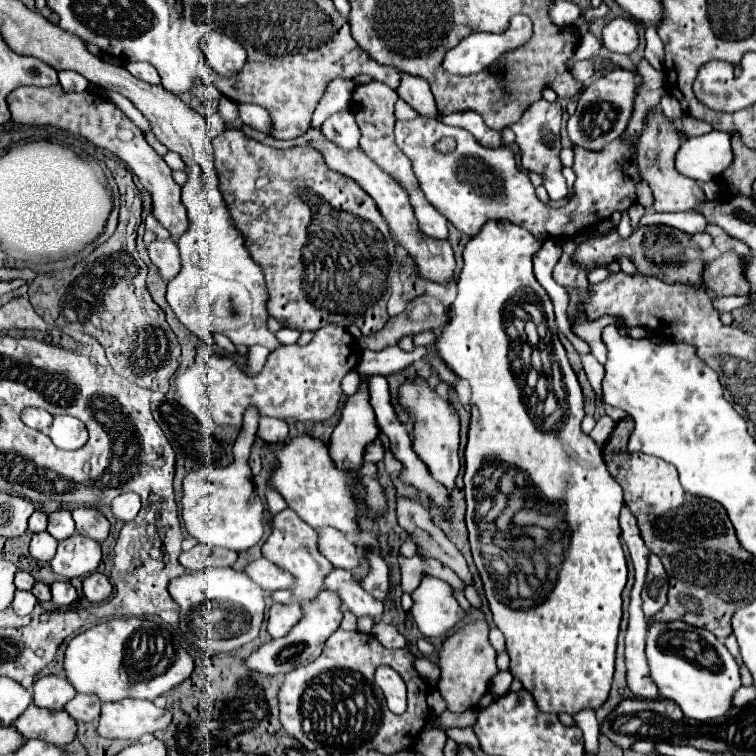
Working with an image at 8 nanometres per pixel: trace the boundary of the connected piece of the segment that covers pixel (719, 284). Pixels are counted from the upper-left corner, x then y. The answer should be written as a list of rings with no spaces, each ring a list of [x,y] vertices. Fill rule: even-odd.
[[[729,250],[717,260],[707,264],[703,272],[703,280],[717,296],[749,294],[751,284],[747,284],[743,276],[743,266],[747,266],[747,258]]]

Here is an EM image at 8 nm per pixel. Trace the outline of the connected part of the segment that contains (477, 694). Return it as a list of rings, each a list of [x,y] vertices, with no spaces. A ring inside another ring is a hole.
[[[475,622],[475,624],[465,626],[463,630],[455,632],[453,636],[449,636],[443,642],[443,648],[439,652],[441,676],[439,676],[437,688],[447,702],[447,710],[451,710],[455,714],[477,708],[481,704],[481,698],[485,696],[485,692],[489,692],[489,682],[499,672],[497,664],[495,664],[497,652],[489,644],[487,634],[489,634],[487,622]]]

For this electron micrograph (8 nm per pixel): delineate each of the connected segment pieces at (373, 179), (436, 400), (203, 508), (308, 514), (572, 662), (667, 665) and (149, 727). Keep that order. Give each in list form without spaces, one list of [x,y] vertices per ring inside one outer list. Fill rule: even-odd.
[[[245,124],[241,126],[241,132],[261,144],[267,144],[267,146],[275,146],[275,148],[287,148],[287,146],[311,146],[315,150],[321,152],[321,156],[325,158],[325,164],[355,180],[363,190],[369,192],[369,196],[375,200],[377,208],[381,210],[391,234],[395,236],[395,240],[407,248],[407,252],[413,256],[417,268],[419,268],[419,274],[425,276],[427,280],[433,280],[433,282],[447,282],[455,270],[455,258],[453,258],[453,248],[449,246],[449,240],[431,240],[431,236],[423,234],[419,230],[419,226],[415,224],[415,212],[411,212],[411,202],[409,202],[409,196],[403,192],[403,188],[399,188],[399,184],[395,184],[395,178],[393,176],[387,176],[387,172],[383,172],[383,168],[379,168],[373,160],[367,160],[367,154],[361,150],[361,148],[355,148],[355,150],[341,150],[337,148],[335,144],[331,144],[323,134],[321,130],[307,130],[303,136],[295,138],[295,140],[275,140],[271,136],[265,136],[261,132],[255,132],[253,128],[247,128]]]
[[[407,378],[399,386],[399,406],[413,420],[413,450],[427,464],[431,476],[445,484],[449,490],[455,486],[455,478],[459,472],[459,414],[453,410],[447,398],[441,398],[433,386],[429,386],[423,378]]]
[[[249,408],[245,414],[243,430],[235,442],[235,462],[227,468],[209,468],[201,466],[193,470],[183,480],[183,498],[181,498],[181,516],[187,532],[207,546],[229,548],[235,552],[243,552],[257,544],[263,536],[263,512],[265,506],[255,492],[253,474],[247,464],[251,446],[255,442],[259,414],[255,408]]]
[[[297,436],[291,444],[277,454],[279,468],[269,478],[269,488],[279,492],[287,506],[297,512],[303,522],[313,528],[333,526],[345,534],[357,534],[355,524],[355,502],[349,490],[345,472],[337,470],[329,458],[327,446],[311,436]]]
[[[487,222],[465,246],[465,266],[457,282],[457,298],[449,308],[451,312],[445,328],[431,350],[471,386],[471,426],[463,476],[465,523],[474,564],[483,582],[493,620],[505,634],[507,654],[511,658],[509,670],[523,682],[523,688],[535,696],[537,706],[543,712],[575,714],[581,708],[599,708],[607,700],[613,680],[621,622],[621,592],[627,584],[627,560],[619,542],[621,528],[617,520],[623,506],[623,492],[607,472],[601,448],[581,432],[581,420],[585,416],[583,392],[557,335],[552,338],[552,346],[565,382],[567,420],[555,426],[527,426],[529,412],[511,372],[503,306],[517,292],[529,290],[541,300],[545,316],[555,316],[549,294],[533,274],[531,258],[539,248],[539,240],[525,228],[511,222]],[[484,460],[503,460],[509,467],[525,472],[535,488],[539,488],[542,497],[559,500],[567,524],[571,524],[571,548],[567,550],[567,562],[559,568],[559,580],[555,580],[547,600],[543,596],[543,604],[537,604],[531,610],[507,608],[507,604],[495,596],[494,582],[484,565],[477,538],[480,531],[475,524],[477,500],[474,484]]]
[[[679,620],[651,624],[645,652],[651,678],[659,686],[661,696],[679,704],[687,718],[713,720],[713,716],[723,716],[723,712],[729,712],[733,706],[733,694],[741,688],[739,666],[713,632]]]
[[[119,700],[101,706],[97,732],[105,738],[139,740],[143,734],[155,734],[171,724],[171,710],[157,708],[147,700]]]

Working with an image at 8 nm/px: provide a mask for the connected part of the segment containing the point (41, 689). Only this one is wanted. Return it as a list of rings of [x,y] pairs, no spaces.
[[[43,676],[35,682],[33,688],[33,704],[49,710],[63,710],[65,704],[75,696],[75,686],[67,680],[67,676]]]

